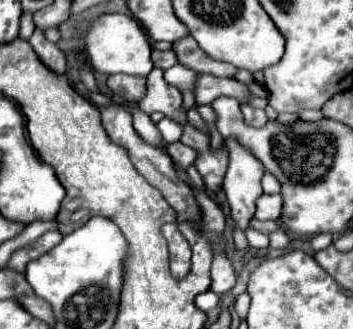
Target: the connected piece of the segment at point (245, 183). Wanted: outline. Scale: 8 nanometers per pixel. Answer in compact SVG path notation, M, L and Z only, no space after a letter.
M226 139L224 147L228 149L230 165L222 187L228 197L236 227L246 229L256 211L256 197L262 195L260 181L266 173L266 167L238 139Z

